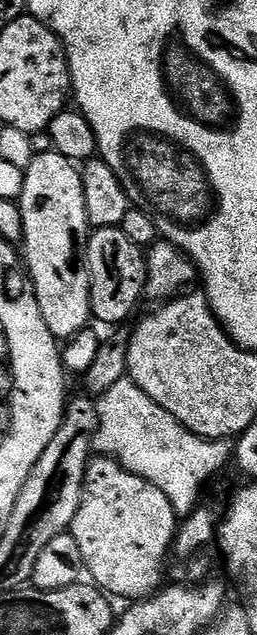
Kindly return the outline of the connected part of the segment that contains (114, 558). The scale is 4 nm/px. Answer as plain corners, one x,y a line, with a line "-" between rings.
98,455
91,460
86,466
86,478
82,484
82,502
74,516
74,522
71,523
68,532
76,539
76,547
80,547
80,555
82,556
82,564
85,572
88,574
89,580
97,585
103,593
111,598
117,597
134,597
130,599
145,599
154,596
159,589
163,588
162,572
166,569
166,556
171,556
174,547
174,534
178,531
180,518
175,513
172,503
168,503
168,495
164,495
164,491
160,491
156,487
152,487
152,483
145,481
143,477
137,477
136,474
127,471
123,465
119,465
117,461
105,456

